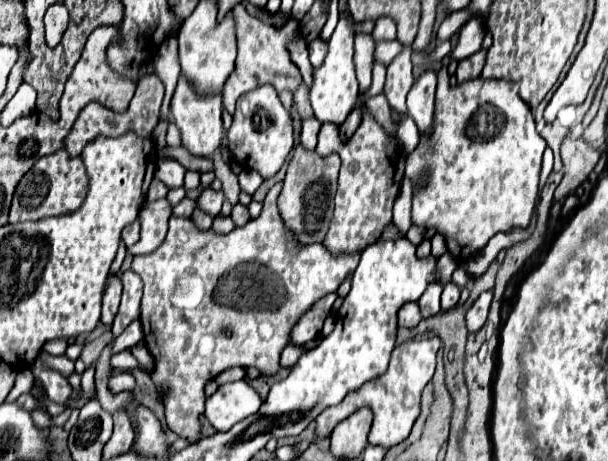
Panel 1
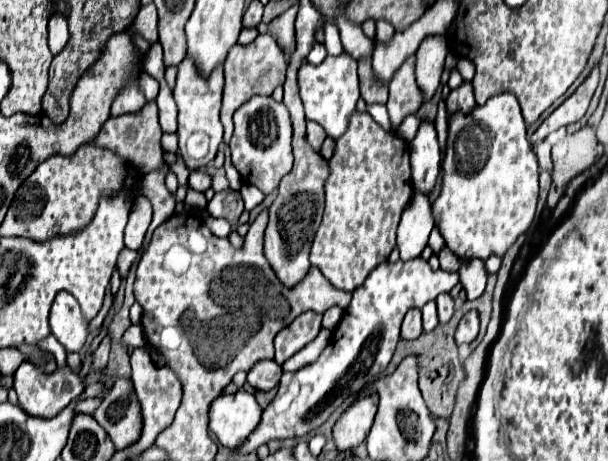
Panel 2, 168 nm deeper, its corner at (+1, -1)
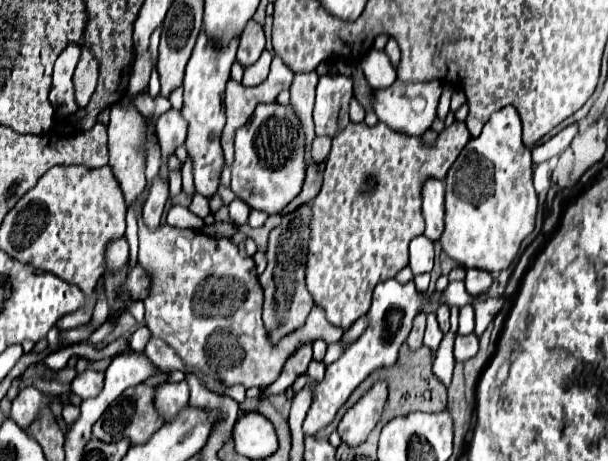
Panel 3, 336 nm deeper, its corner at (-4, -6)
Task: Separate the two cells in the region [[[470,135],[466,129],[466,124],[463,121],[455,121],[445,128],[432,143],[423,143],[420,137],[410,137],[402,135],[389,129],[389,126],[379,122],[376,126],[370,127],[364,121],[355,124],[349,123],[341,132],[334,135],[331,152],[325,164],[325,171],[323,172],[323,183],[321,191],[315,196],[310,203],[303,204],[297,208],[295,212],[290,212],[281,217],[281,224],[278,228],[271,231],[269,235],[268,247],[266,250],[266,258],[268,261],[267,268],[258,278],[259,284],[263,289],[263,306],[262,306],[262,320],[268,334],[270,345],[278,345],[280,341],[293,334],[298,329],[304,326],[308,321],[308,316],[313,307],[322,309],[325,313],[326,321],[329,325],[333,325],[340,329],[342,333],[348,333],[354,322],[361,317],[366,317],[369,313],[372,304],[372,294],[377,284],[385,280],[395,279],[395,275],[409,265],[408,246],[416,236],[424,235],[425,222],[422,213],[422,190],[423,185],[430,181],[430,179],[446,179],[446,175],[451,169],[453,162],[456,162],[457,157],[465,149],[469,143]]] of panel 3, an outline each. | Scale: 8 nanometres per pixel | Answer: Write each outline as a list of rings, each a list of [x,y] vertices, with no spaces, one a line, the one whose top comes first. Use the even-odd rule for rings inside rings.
[[[364,121],[355,124],[349,123],[341,132],[334,135],[331,152],[325,164],[323,172],[323,183],[321,191],[315,196],[311,202],[311,219],[310,219],[310,235],[308,241],[308,249],[306,251],[306,268],[305,282],[306,290],[309,291],[310,297],[313,298],[314,307],[322,309],[325,313],[326,321],[329,325],[333,325],[340,329],[342,333],[348,333],[354,322],[361,317],[366,317],[369,313],[372,304],[372,294],[377,284],[385,280],[395,279],[395,275],[409,265],[408,246],[416,236],[424,235],[425,222],[422,213],[422,190],[423,185],[430,179],[446,179],[446,175],[451,169],[453,162],[456,162],[457,157],[465,149],[469,143],[470,135],[466,129],[466,124],[463,121],[455,121],[445,128],[432,143],[423,143],[420,137],[410,137],[402,135],[389,129],[389,126],[379,122],[376,126],[370,127]]]
[[[306,203],[281,217],[281,224],[269,235],[266,258],[267,268],[258,278],[263,289],[262,320],[270,345],[280,341],[304,326],[314,307],[313,298],[306,290],[306,251],[310,235],[311,204]]]

